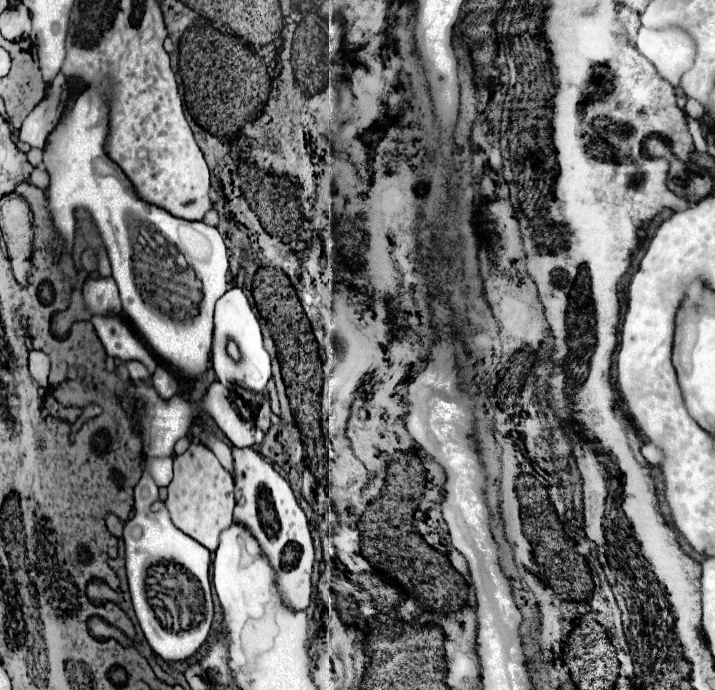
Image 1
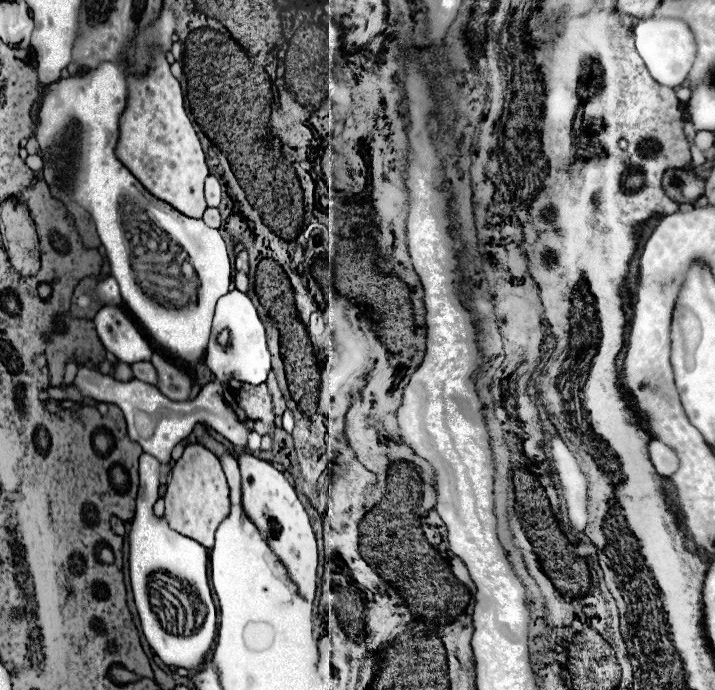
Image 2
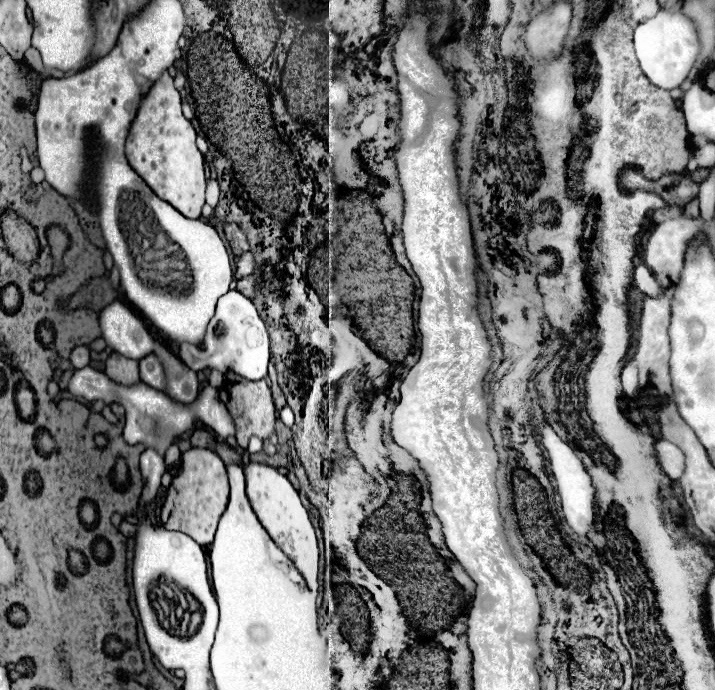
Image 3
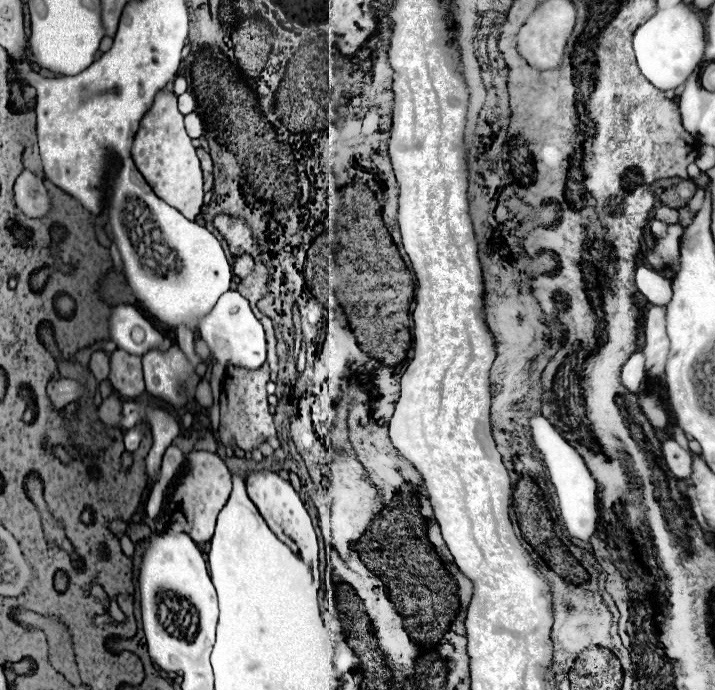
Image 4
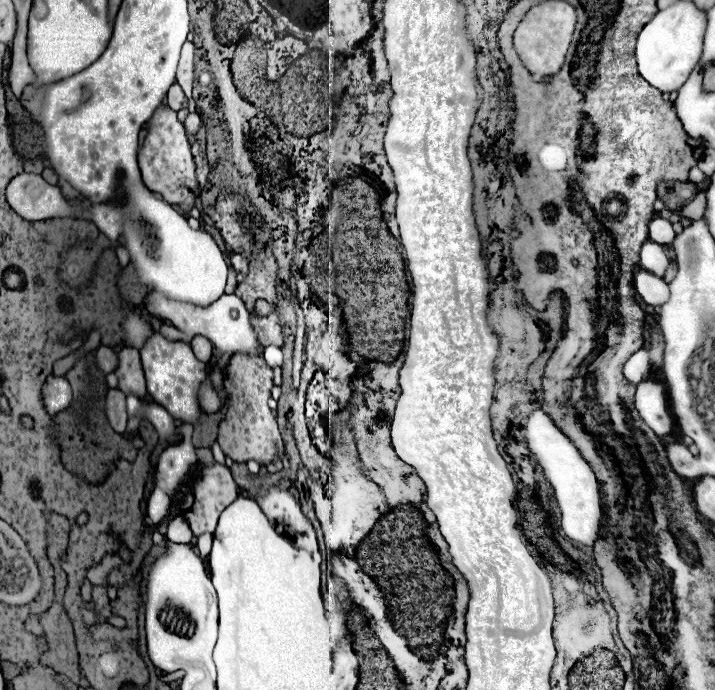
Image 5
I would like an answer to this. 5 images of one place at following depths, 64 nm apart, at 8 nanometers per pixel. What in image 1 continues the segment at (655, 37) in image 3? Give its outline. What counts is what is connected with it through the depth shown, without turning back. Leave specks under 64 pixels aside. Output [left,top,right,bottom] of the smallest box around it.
[636,26,696,86]

